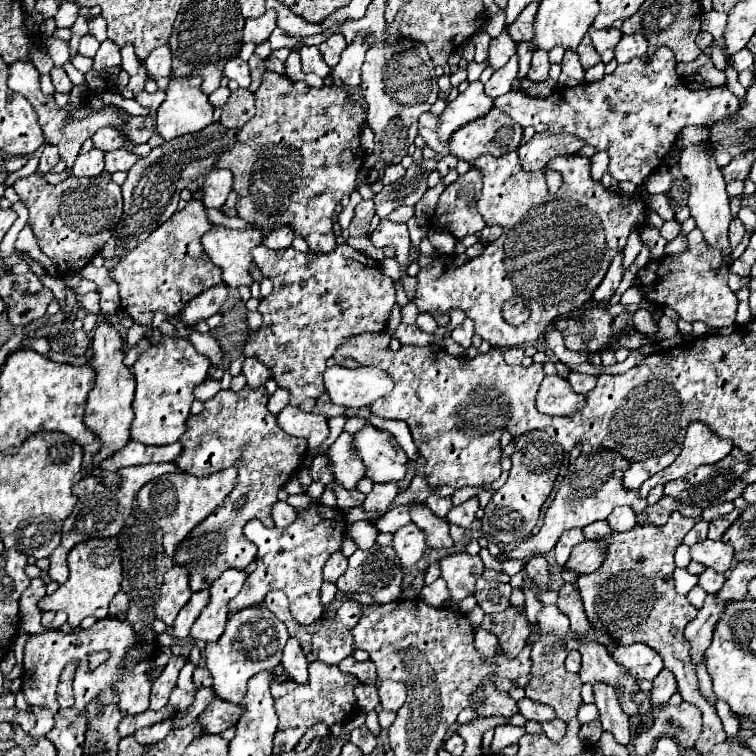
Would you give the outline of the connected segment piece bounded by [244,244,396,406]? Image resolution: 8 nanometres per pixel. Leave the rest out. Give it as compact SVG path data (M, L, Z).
M260 244L252 250L252 258L254 258L256 266L262 270L262 274L274 282L274 290L270 296L260 300L258 312L262 314L264 322L262 322L260 330L248 332L244 356L256 356L264 364L268 364L268 368L272 368L272 374L274 374L274 380L278 382L278 386L290 390L290 404L300 406L304 400L318 398L326 392L326 386L322 380L324 370L326 370L326 360L332 358L334 350L338 348L338 344L344 338L356 336L362 332L382 332L384 330L390 310L396 302L394 284L388 276L382 274L380 266L376 266L376 262L372 258L370 258L370 262L366 262L364 254L350 248L348 244L338 244L328 254L320 254L320 252L304 254L294 248L270 250L264 244Z

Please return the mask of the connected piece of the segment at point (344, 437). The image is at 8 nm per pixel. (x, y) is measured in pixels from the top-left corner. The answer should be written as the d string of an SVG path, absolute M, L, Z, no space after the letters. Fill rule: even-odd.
M342 432L336 442L328 448L328 456L332 460L334 478L348 490L356 488L356 482L364 478L364 464L358 458L358 452L352 442L352 434Z

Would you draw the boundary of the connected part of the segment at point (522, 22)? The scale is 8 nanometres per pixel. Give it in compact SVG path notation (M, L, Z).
M536 2L528 4L528 6L520 12L518 20L512 22L512 24L506 28L514 42L532 40L532 36L534 36L534 20L536 20L536 8L538 8Z

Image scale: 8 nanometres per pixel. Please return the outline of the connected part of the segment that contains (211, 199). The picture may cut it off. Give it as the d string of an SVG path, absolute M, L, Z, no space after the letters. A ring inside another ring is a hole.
M214 168L204 178L204 188L202 188L204 206L206 208L222 208L230 190L232 190L232 172Z

